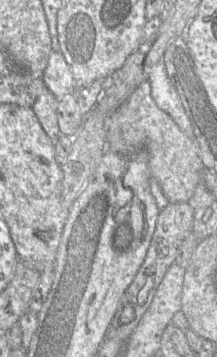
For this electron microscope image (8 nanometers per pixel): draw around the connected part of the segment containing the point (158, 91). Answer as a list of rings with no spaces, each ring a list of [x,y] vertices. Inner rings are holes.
[[[163,58],[152,68],[148,81],[156,105],[169,114],[186,135],[195,138],[193,125],[184,110],[176,88],[167,74]]]

